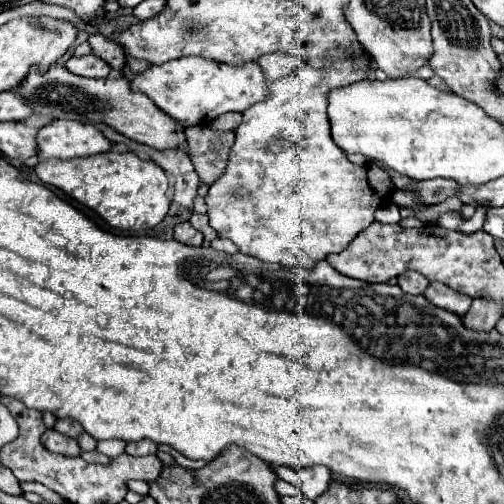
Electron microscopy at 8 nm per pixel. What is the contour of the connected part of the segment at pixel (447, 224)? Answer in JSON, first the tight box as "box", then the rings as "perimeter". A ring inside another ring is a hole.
{"box":[436,211,466,229],"perimeter":[[[446,211],[446,213],[442,213],[442,215],[436,219],[436,223],[438,223],[440,227],[444,227],[444,229],[458,229],[464,221],[466,221],[466,219],[462,217],[460,211]]]}

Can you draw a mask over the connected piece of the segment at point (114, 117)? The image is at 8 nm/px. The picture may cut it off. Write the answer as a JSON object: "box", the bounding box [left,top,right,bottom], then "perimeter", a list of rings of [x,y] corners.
{"box":[12,63,186,149],"perimeter":[[[52,63],[48,71],[40,71],[40,67],[30,67],[26,79],[12,89],[16,95],[20,95],[26,101],[36,101],[40,105],[50,105],[62,111],[76,111],[84,121],[90,123],[104,123],[118,133],[126,135],[132,141],[150,145],[154,149],[170,149],[170,147],[182,147],[186,143],[184,127],[180,123],[174,123],[168,115],[158,111],[154,103],[142,95],[132,93],[130,85],[124,77],[104,77],[104,79],[86,79],[72,75],[66,67],[60,63]]]}

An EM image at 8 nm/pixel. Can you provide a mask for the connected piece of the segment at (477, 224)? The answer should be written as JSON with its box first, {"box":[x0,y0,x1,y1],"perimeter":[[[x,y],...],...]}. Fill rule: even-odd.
{"box":[458,205,488,233],"perimeter":[[[480,205],[478,209],[476,209],[476,213],[462,225],[462,229],[458,229],[458,231],[462,231],[462,233],[474,233],[476,229],[482,229],[482,223],[484,223],[484,219],[486,219],[486,213],[488,213],[488,205]]]}

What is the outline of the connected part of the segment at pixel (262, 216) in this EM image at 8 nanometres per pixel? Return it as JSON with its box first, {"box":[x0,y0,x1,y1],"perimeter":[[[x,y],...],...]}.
{"box":[206,49,392,269],"perimeter":[[[334,49],[330,51],[330,67],[326,71],[318,71],[310,65],[300,65],[296,73],[284,77],[284,79],[278,79],[278,81],[272,81],[268,85],[268,97],[256,105],[252,105],[250,109],[244,111],[244,119],[242,123],[236,127],[236,141],[230,149],[230,155],[228,155],[228,163],[226,163],[226,169],[222,173],[220,179],[216,179],[210,189],[208,189],[208,195],[206,195],[206,205],[208,205],[208,217],[210,217],[210,225],[218,231],[218,237],[226,237],[230,241],[234,241],[240,249],[240,253],[246,253],[246,255],[252,255],[256,259],[262,259],[266,263],[280,263],[280,265],[286,265],[286,267],[302,267],[302,269],[310,269],[314,267],[316,261],[324,259],[328,253],[334,253],[334,251],[342,251],[350,239],[354,239],[354,235],[358,235],[358,231],[366,229],[372,221],[374,221],[374,213],[376,209],[382,205],[382,193],[376,185],[384,185],[384,199],[388,197],[388,191],[392,187],[392,177],[388,175],[386,169],[378,167],[376,163],[366,163],[366,165],[354,165],[348,161],[346,153],[330,139],[330,125],[328,125],[328,115],[326,115],[326,95],[330,89],[336,89],[336,87],[344,87],[344,85],[350,85],[354,81],[360,81],[360,79],[368,79],[366,71],[368,67],[364,65],[356,65],[350,55],[354,51],[342,51],[342,49]]]}

